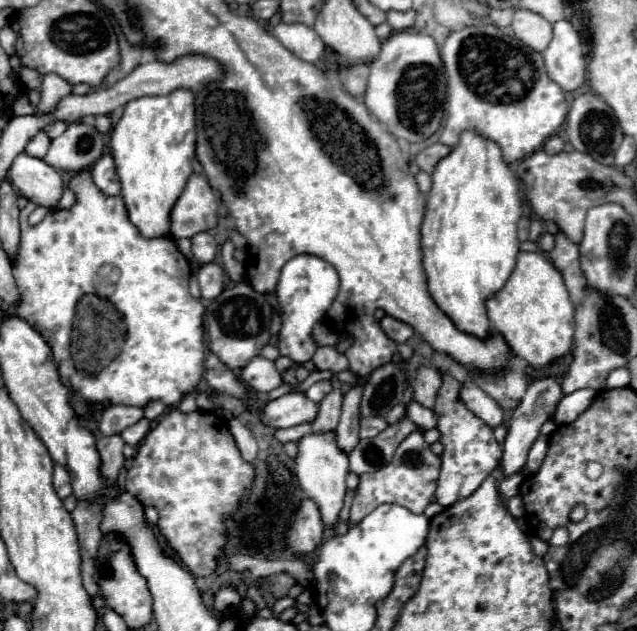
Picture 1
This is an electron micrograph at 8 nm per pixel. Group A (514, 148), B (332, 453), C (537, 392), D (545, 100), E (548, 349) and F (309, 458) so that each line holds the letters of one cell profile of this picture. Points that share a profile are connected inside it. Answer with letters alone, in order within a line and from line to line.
A D
B F
C
E

